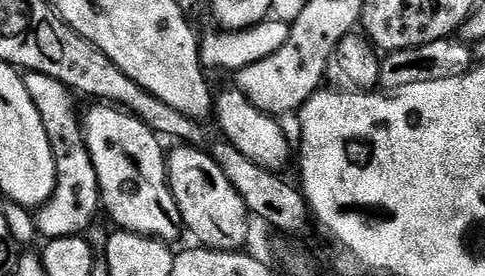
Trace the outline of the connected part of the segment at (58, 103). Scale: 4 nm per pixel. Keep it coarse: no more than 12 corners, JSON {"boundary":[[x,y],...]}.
{"boundary":[[50,75],[23,79],[41,113],[56,189],[36,213],[48,239],[85,232],[102,205],[77,98]]}

